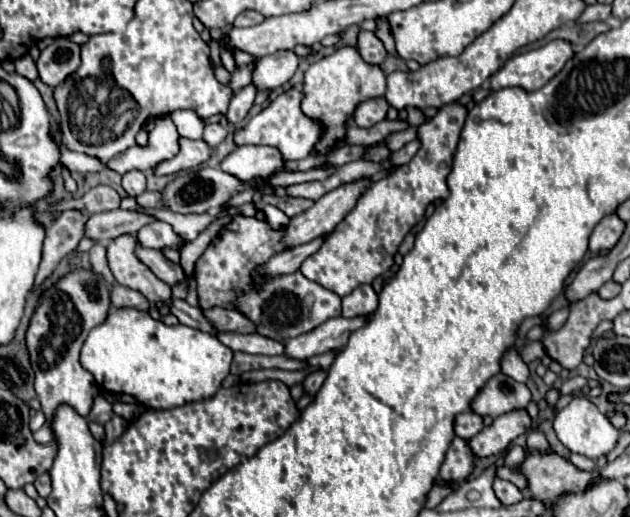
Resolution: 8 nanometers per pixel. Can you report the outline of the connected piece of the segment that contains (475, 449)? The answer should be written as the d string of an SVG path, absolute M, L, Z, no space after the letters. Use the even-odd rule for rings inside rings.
M516 411L516 413L506 413L504 417L494 419L490 427L484 427L476 437L468 441L470 453L476 459L492 457L508 449L508 445L524 435L530 427L530 417L526 411Z

